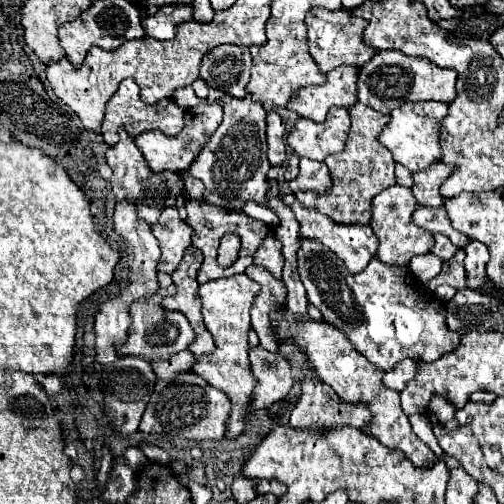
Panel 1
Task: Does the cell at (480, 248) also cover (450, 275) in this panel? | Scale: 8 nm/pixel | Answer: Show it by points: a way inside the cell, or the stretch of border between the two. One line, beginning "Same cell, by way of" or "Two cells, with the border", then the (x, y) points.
Two cells, with the border (463, 248), (466, 254), (466, 258), (464, 259), (464, 265), (469, 277), (469, 288)

